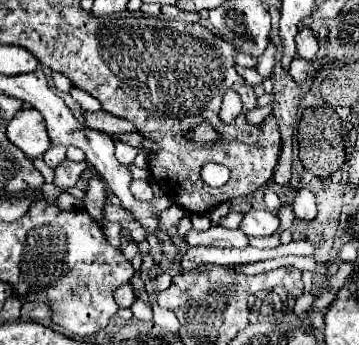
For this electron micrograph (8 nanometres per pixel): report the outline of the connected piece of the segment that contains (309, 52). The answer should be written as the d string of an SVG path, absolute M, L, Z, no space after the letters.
M304 27L298 31L296 35L296 49L298 49L298 57L302 59L314 59L316 51L318 51L318 41L312 33L312 29Z

